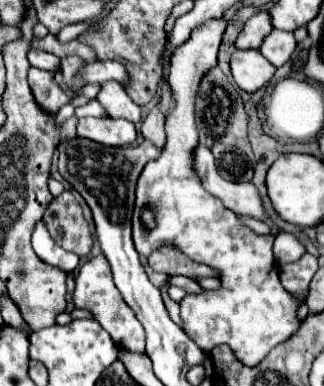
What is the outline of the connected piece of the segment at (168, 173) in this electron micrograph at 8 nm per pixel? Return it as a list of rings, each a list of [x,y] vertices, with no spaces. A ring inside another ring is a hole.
[[[225,17],[207,19],[201,27],[193,29],[189,39],[177,47],[177,51],[173,51],[169,87],[175,107],[169,109],[169,115],[165,117],[167,139],[161,157],[147,163],[137,181],[137,199],[131,217],[132,239],[141,255],[151,255],[155,249],[171,245],[171,241],[183,241],[183,245],[171,247],[177,247],[189,259],[193,249],[195,263],[219,271],[221,289],[185,295],[179,301],[185,333],[203,351],[211,351],[225,343],[241,363],[255,367],[275,345],[287,341],[302,322],[295,317],[299,305],[279,281],[279,267],[273,259],[273,235],[259,235],[245,227],[233,211],[203,189],[199,175],[193,171],[193,151],[199,145],[195,99],[201,79],[217,65],[217,51],[225,27]],[[153,213],[157,223],[153,221]]]

